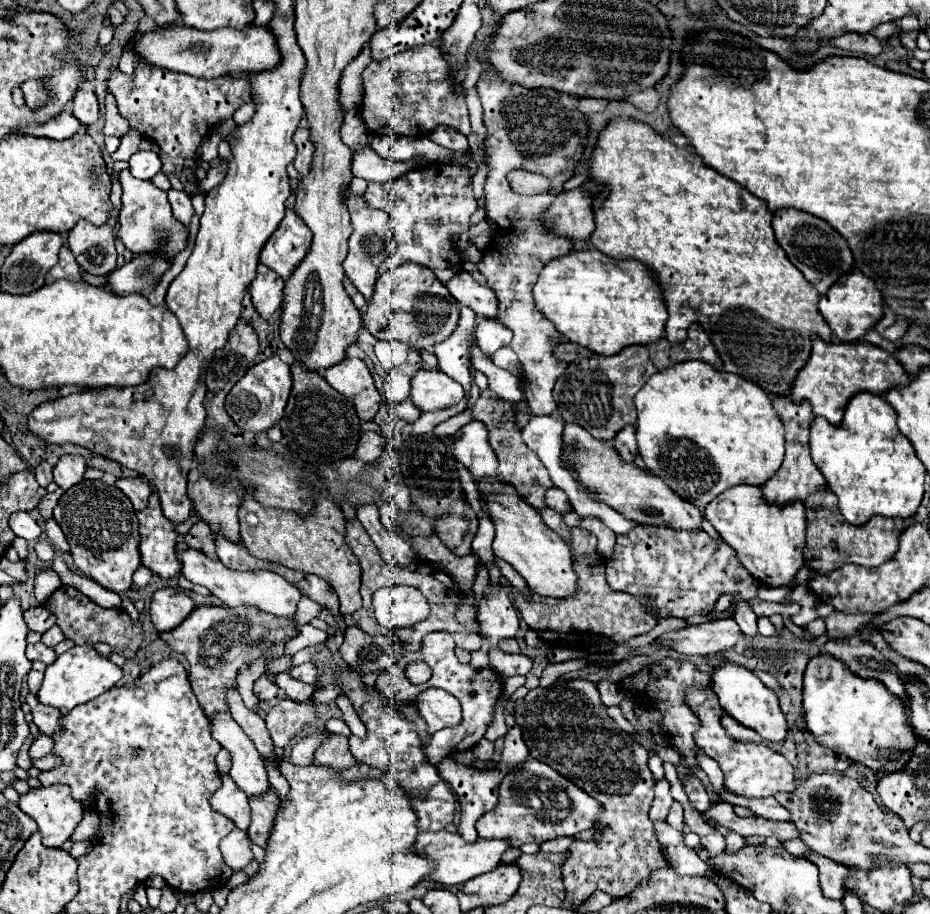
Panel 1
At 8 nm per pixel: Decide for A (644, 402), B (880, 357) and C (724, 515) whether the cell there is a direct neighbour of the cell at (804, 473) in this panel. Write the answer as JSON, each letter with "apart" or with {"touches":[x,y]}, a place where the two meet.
{"A":{"touches":[784,438]},"B":{"touches":[802,400]},"C":{"touches":[776,502]}}

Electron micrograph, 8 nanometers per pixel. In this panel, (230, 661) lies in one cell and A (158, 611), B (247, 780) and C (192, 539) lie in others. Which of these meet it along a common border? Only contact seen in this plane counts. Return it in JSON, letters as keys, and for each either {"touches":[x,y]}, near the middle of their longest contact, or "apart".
{"A":{"touches":[180,624]},"B":{"touches":[218,713]},"C":"apart"}

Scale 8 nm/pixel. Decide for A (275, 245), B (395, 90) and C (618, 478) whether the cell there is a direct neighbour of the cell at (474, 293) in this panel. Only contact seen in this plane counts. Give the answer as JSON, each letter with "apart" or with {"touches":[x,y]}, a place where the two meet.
{"A":"apart","B":"apart","C":"apart"}

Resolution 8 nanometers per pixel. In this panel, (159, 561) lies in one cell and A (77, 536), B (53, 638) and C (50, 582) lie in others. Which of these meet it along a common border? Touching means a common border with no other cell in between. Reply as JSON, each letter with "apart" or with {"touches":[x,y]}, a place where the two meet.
{"A":{"touches":[140,538]},"B":"apart","C":"apart"}

